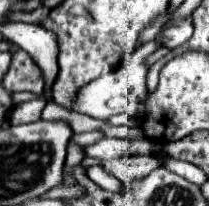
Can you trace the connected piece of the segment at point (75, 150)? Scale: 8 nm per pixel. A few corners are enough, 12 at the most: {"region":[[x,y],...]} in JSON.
{"region":[[69,144],[65,180],[63,184],[73,184],[71,168],[85,158],[83,146]]}

